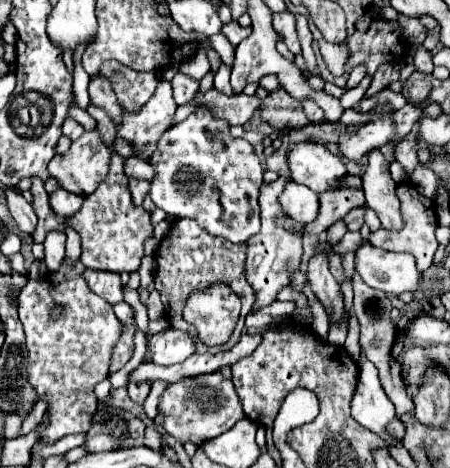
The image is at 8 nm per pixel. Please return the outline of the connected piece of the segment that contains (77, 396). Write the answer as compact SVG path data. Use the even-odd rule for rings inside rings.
M29 279L19 293L19 319L25 327L29 351L29 381L39 393L39 399L49 393L51 423L41 433L45 443L53 443L69 433L85 433L91 427L91 415L99 407L93 387L109 377L109 357L113 345L121 335L123 323L117 319L113 307L97 297L85 279L63 281L51 287L45 281ZM49 305L63 305L59 319L49 317Z

